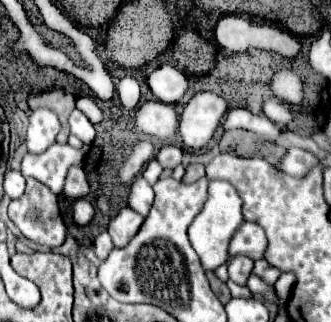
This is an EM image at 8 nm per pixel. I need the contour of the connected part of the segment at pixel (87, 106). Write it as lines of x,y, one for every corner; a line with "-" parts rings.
80,96
80,98
76,98
76,108
82,110
88,118
90,118
90,116
100,116
98,120
92,120
92,118
90,118
92,124
98,124
98,122
104,118
104,112
98,108
98,104
96,104
96,100
94,100
92,96

